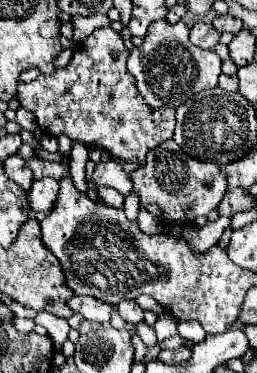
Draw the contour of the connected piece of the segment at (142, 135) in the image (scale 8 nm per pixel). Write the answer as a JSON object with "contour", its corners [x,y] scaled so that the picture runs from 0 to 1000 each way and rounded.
{"contour":[[[389,72],[358,94],[342,94],[296,131],[272,169],[249,185],[218,185],[202,201],[156,201],[117,223],[70,228],[70,271],[86,287],[140,308],[148,340],[195,362],[265,362],[296,383],[381,389],[412,399],[444,426],[467,432],[553,432],[568,410],[607,399],[646,373],[677,362],[677,298],[669,292],[591,292],[545,260],[529,239],[529,212],[490,185],[498,131],[475,115],[475,99],[436,72]]]}

